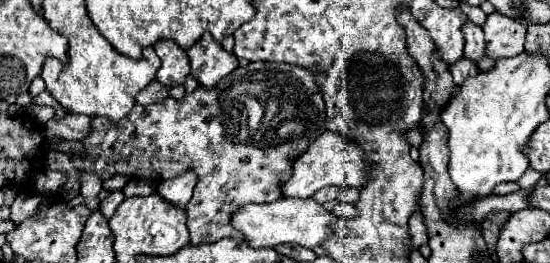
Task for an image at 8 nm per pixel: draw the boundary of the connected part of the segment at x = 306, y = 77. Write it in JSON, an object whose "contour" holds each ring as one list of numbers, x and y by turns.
{"contour":[[255,61,255,63,249,63,247,67,237,67,233,73,229,73,227,77,223,77,213,89,205,89,205,87,197,87,193,93,185,95,183,99,173,99,173,97,167,97,159,103,153,103,153,105,133,105,131,113,125,115,121,121,117,123,111,123,107,117,93,117,93,135,85,137,83,145,85,145,85,153,81,155,67,155,67,153,59,153,59,151,49,151,45,155,45,167,47,169,53,169,53,171,61,171,69,177,69,181,65,181,61,193,57,193,61,199,65,201,71,201,73,197,79,195,79,189,81,189,81,173,95,173,101,177,101,181,109,179,111,175,119,173,119,175,127,175,127,177,143,177,143,179,171,179,171,177,177,177,185,171,195,171,199,181,193,189,193,197,189,199,189,205,187,205,187,227,189,227,189,233,191,233,191,243,193,245,201,245,201,243,213,243,213,241,219,241,223,237,241,237,241,233,237,229,233,229,231,225,231,215,247,205,247,203,269,203,269,201,275,201,281,197,281,185,291,177,291,167,293,167,293,161,309,147,309,143,313,139,317,139,321,133,325,131,325,105,323,105,323,99,321,99,321,93,319,93,319,87,315,83,315,75,303,67,297,67,297,65,287,65,287,63,265,63,265,61]]}

